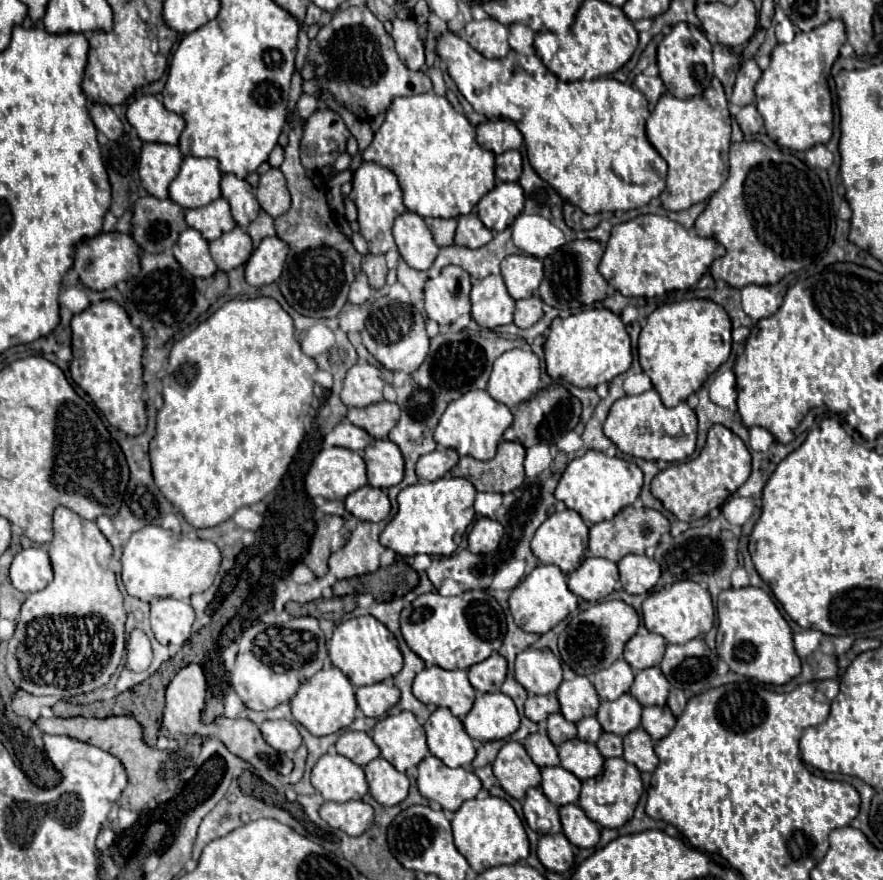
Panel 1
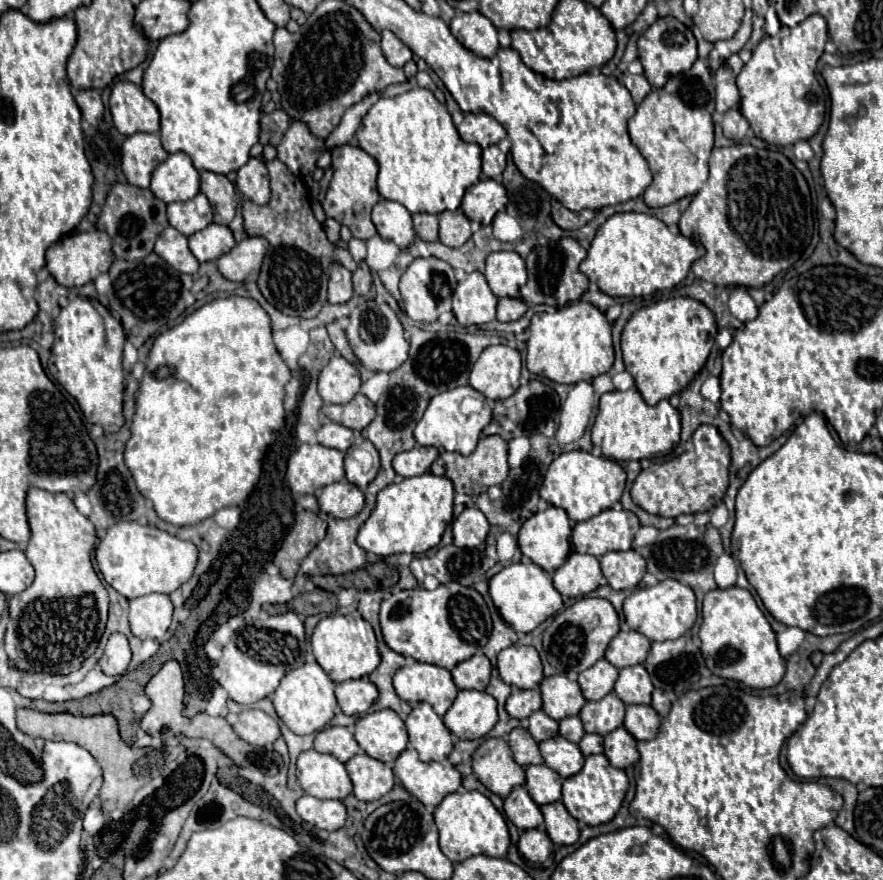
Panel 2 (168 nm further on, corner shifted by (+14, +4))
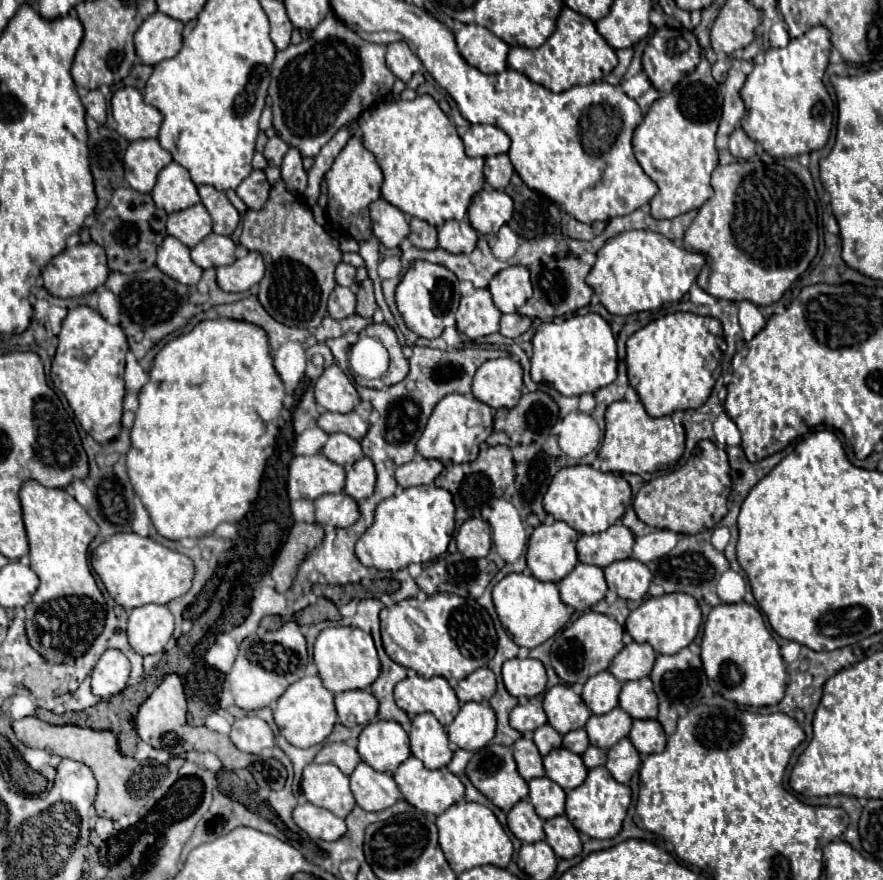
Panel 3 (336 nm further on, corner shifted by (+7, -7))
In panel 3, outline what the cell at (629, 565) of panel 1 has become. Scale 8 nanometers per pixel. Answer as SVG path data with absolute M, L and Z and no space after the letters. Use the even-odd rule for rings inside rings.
M634 558L612 562L604 568L604 576L608 588L624 600L642 600L652 582L648 566Z

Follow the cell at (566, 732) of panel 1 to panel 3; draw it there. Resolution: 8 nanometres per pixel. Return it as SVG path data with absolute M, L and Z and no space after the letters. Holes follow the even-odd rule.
M544 724L534 732L534 742L536 742L540 754L546 756L550 750L562 746L562 734L558 734L550 724Z

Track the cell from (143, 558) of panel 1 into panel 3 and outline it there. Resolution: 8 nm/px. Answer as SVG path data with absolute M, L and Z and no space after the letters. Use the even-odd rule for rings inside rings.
M120 532L112 538L106 538L92 552L90 564L104 582L114 602L126 610L144 604L168 604L170 600L190 590L194 576L194 564L188 556L162 546L152 538L142 538L134 532Z

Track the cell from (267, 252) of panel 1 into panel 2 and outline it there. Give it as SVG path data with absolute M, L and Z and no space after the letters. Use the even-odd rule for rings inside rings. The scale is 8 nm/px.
M247 237L237 243L233 251L217 259L219 271L229 281L245 281L251 273L259 273L267 247L269 241L265 237Z

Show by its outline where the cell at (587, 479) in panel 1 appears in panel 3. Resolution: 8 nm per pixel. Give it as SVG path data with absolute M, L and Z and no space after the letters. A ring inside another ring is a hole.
M568 466L558 470L552 478L548 492L544 494L544 510L554 516L554 520L562 520L570 524L580 534L596 534L604 532L616 520L620 520L626 508L632 502L630 484L616 474L594 470L592 466Z

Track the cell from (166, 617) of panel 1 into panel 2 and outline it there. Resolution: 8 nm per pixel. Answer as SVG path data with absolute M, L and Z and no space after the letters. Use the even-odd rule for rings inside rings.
M143 595L133 599L129 607L129 623L131 627L141 627L141 639L163 637L171 625L171 617L173 605L169 595Z

